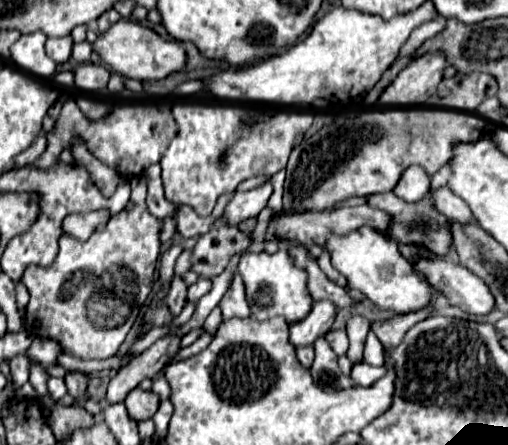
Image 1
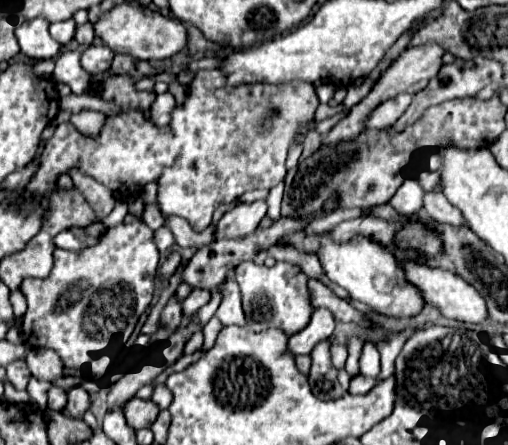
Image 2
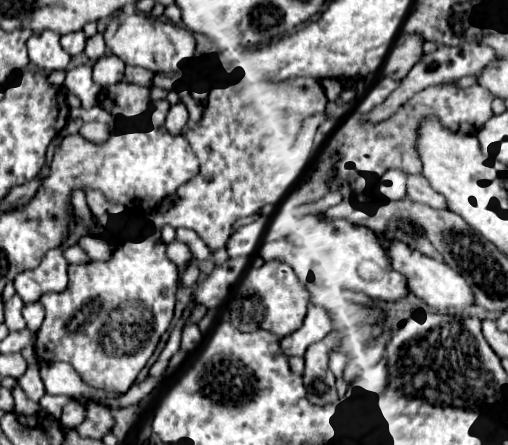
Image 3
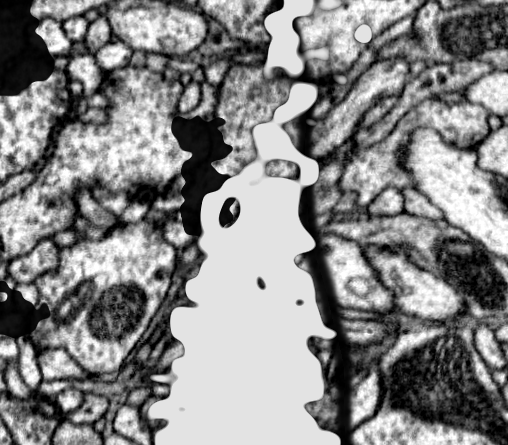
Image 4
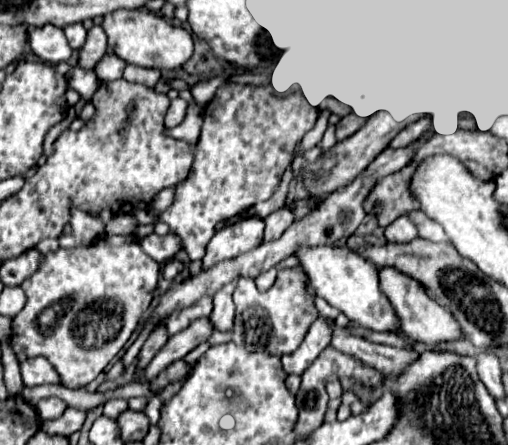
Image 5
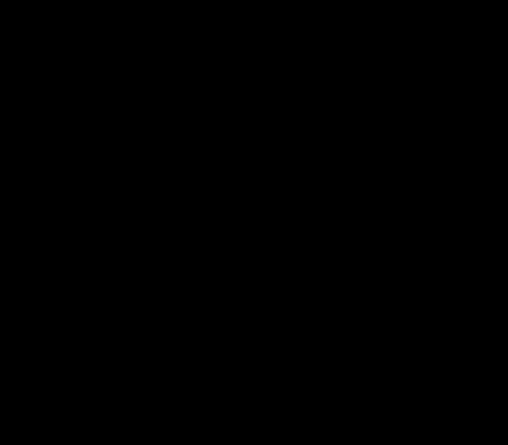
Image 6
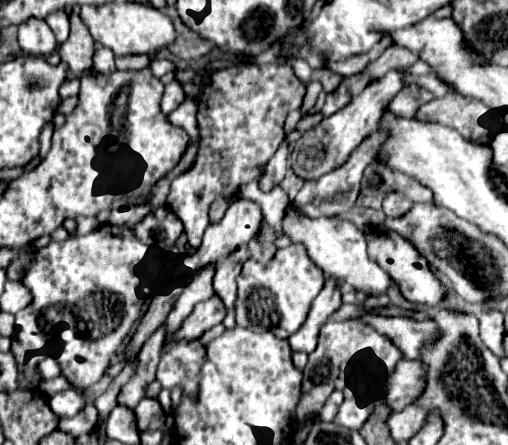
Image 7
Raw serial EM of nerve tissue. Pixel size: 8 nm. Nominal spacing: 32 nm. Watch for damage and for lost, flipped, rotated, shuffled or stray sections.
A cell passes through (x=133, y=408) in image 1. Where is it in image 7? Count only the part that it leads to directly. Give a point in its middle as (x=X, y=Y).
(x=151, y=416)

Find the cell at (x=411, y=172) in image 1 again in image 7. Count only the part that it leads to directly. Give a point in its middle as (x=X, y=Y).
(x=395, y=206)

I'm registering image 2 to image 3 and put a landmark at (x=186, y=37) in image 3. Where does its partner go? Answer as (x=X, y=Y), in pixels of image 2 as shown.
(x=175, y=25)

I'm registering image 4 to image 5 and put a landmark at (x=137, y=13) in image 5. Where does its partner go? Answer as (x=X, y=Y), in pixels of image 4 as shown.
(x=143, y=0)

